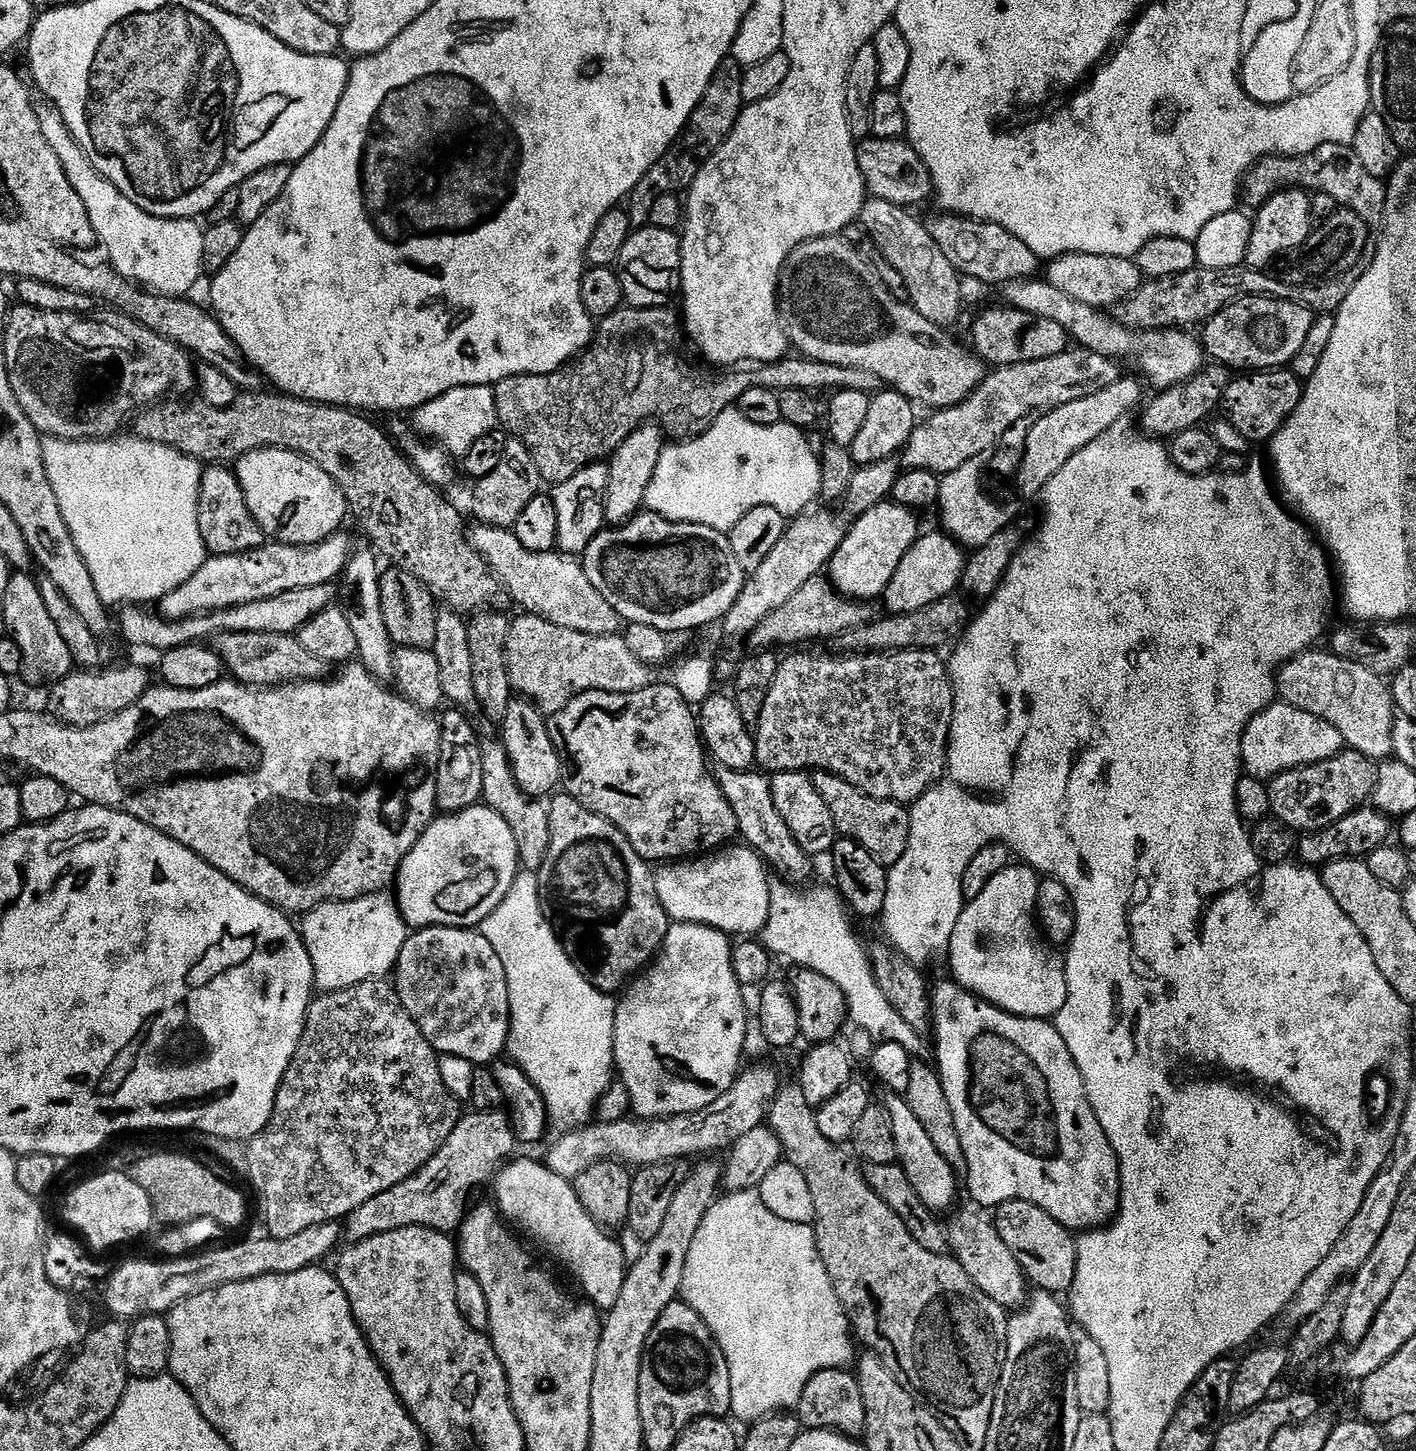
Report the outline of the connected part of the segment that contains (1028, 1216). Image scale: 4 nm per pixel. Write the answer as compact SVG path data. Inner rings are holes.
M1011 1200L999 1205L994 1212L998 1234L1010 1246L1010 1250L1020 1257L1025 1273L1033 1285L1036 1284L1048 1294L1067 1293L1076 1281L1077 1237L1069 1229L1064 1228L1046 1210L1042 1210L1029 1200Z

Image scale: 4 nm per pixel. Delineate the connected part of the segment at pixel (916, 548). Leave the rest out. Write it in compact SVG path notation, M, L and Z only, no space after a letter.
M937 530L921 535L914 542L912 549L898 562L898 570L894 570L894 578L886 586L882 603L888 607L889 613L905 616L907 612L917 612L943 596L953 595L961 587L966 567L966 552L960 541L953 539L943 531Z

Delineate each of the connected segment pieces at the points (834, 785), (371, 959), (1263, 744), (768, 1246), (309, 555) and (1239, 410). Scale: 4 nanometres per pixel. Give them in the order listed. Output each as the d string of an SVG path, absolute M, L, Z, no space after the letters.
M832 774L828 780L820 780L818 787L824 799L832 808L832 815L836 818L836 827L841 837L856 840L874 858L878 858L881 864L891 866L906 854L906 846L910 838L910 822L912 813L905 805L896 800L879 800L873 796L867 796L860 788L855 788L847 780L840 779Z
M387 891L374 896L363 896L357 900L337 900L330 904L320 904L303 917L302 935L304 944L316 971L315 987L321 993L340 992L367 980L387 977L395 969L410 935L410 925L400 910L399 903Z
M1273 702L1266 710L1262 710L1257 716L1253 716L1242 734L1242 768L1247 775L1256 777L1265 782L1288 772L1292 768L1305 768L1307 764L1317 764L1323 760L1329 760L1345 751L1346 745L1338 726L1310 714L1306 710L1296 708L1293 704Z
M729 1191L724 1194L720 1201L717 1199L712 1203L709 1212L702 1219L697 1236L693 1238L693 1245L690 1246L688 1264L685 1266L682 1300L708 1323L709 1330L720 1344L724 1357L728 1359L728 1369L732 1375L732 1407L730 1412L733 1417L736 1415L740 1420L755 1422L763 1420L766 1416L795 1409L802 1398L802 1390L806 1390L806 1382L810 1382L810 1378L814 1378L814 1374L827 1368L842 1368L851 1365L852 1340L848 1337L849 1313L840 1303L836 1287L832 1285L832 1279L824 1265L824 1259L820 1257L815 1227L811 1223L799 1224L786 1219L785 1216L774 1214L762 1202L759 1191Z
M341 530L322 543L265 543L252 551L209 557L186 585L189 613L210 613L256 600L268 599L294 589L319 589L346 572L351 563L350 536Z
M1287 367L1265 368L1233 378L1224 391L1222 408L1223 411L1228 411L1225 412L1227 419L1232 421L1247 440L1268 442L1278 434L1278 430L1282 430L1282 426L1291 418L1294 410L1298 410L1298 402L1303 396L1304 384L1293 371Z

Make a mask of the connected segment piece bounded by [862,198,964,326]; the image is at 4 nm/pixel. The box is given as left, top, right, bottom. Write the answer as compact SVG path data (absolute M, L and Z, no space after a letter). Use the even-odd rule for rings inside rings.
M869 199L864 205L862 221L870 231L876 232L880 240L888 239L897 244L892 264L900 271L902 279L908 283L908 292L912 295L911 307L922 313L926 319L941 326L949 326L960 316L960 307L964 304L964 292L960 289L961 273L948 261L948 255L941 250L936 239L927 227L920 228L911 211L896 204L887 204L884 200Z

